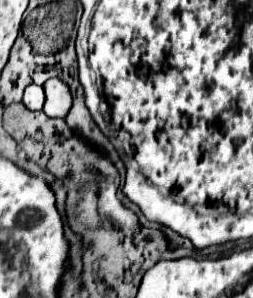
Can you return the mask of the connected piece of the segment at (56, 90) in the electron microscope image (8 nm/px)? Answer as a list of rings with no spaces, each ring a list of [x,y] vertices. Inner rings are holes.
[[[51,78],[43,84],[43,88],[47,96],[43,112],[49,114],[49,118],[65,118],[73,106],[73,96],[69,86],[59,78]]]

